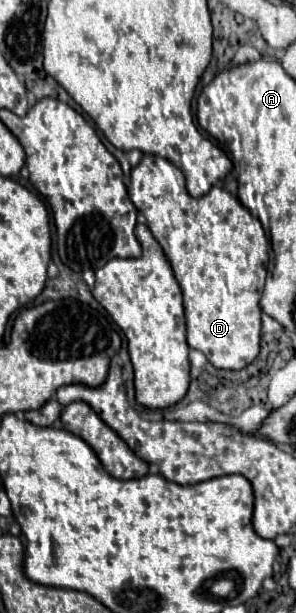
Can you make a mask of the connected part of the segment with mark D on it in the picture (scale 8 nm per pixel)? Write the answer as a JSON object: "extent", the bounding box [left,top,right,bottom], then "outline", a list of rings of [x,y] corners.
{"extent":[129,155,269,371],"outline":[[[145,155],[141,163],[131,171],[129,197],[133,205],[147,219],[147,227],[163,247],[175,279],[183,291],[185,305],[186,341],[189,347],[199,349],[217,369],[239,371],[247,367],[259,355],[261,341],[261,307],[259,299],[265,283],[265,261],[269,261],[269,241],[263,225],[257,217],[241,205],[241,201],[225,191],[213,187],[203,197],[191,197],[185,189],[181,171],[163,157]]]}

